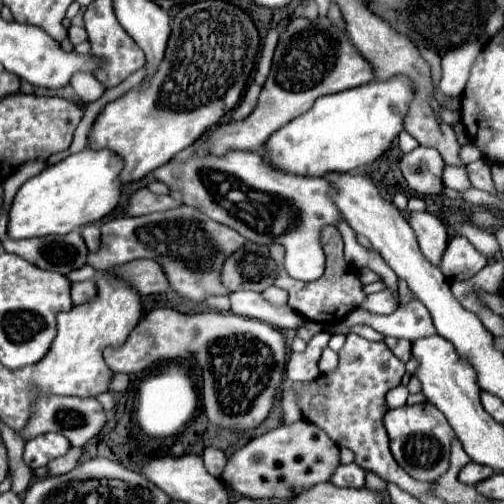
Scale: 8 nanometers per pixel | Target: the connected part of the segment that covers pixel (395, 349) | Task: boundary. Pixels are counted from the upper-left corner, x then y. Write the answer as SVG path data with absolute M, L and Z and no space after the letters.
M384 338L386 346L392 350L392 354L396 358L400 358L402 362L408 362L410 360L410 340L398 340L398 338Z

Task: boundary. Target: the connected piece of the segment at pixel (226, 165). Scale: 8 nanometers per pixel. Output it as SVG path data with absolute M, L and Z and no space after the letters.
M228 152L226 156L198 154L184 162L168 162L154 172L168 188L176 190L184 204L202 210L208 218L232 226L250 242L282 244L286 248L286 272L302 282L320 278L324 250L320 234L324 226L344 222L332 202L332 184L326 178L294 176L274 170L258 152Z

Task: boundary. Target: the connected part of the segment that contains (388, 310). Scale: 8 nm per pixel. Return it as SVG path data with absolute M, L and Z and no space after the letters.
M388 286L376 294L366 296L366 302L364 302L364 310L374 312L374 314L392 314L396 308L398 304L396 304L394 292Z

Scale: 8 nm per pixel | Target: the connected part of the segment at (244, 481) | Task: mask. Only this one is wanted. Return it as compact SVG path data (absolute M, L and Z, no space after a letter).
M298 420L290 426L280 426L252 438L246 446L236 450L220 474L220 480L240 496L286 502L320 482L330 482L336 466L340 466L340 448L332 438L318 426Z

